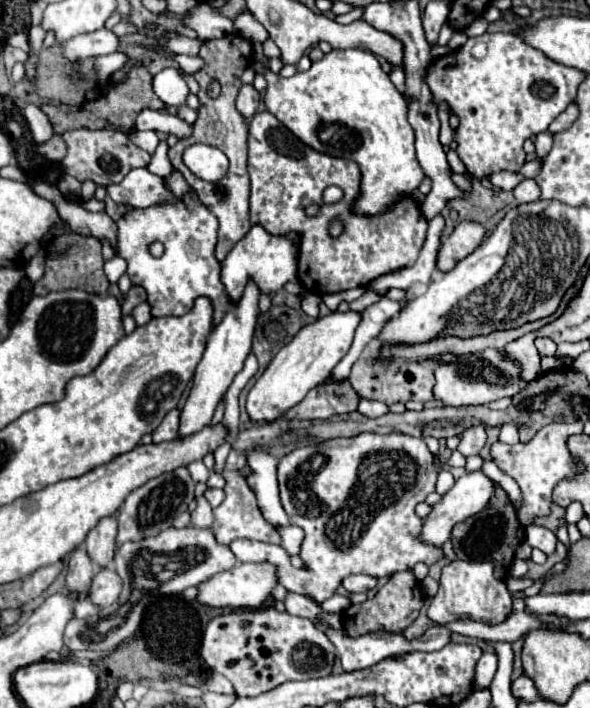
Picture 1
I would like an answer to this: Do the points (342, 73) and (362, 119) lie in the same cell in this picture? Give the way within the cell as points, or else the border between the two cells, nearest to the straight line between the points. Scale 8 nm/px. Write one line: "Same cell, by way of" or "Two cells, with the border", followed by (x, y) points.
Same cell, by way of (355, 96)

